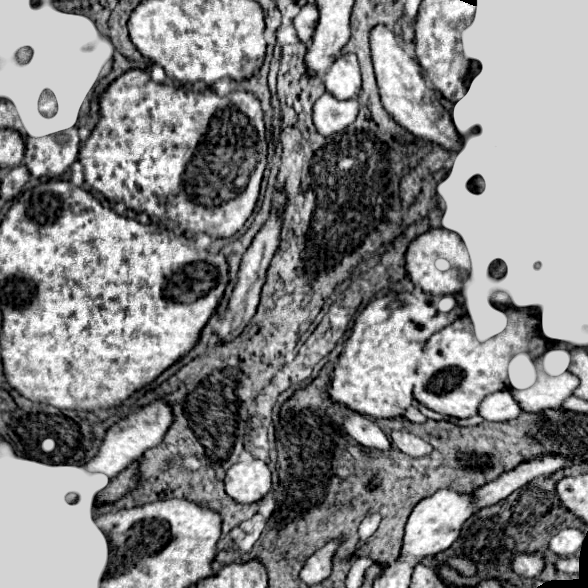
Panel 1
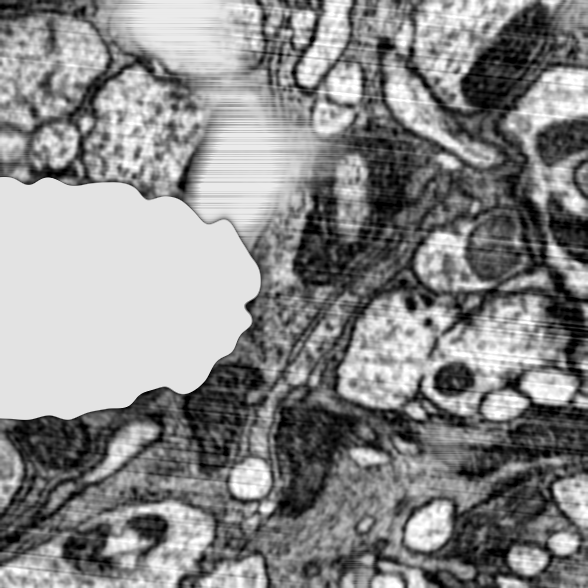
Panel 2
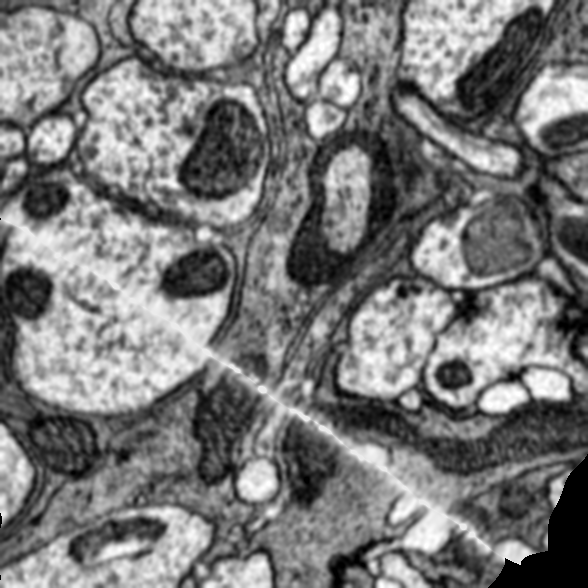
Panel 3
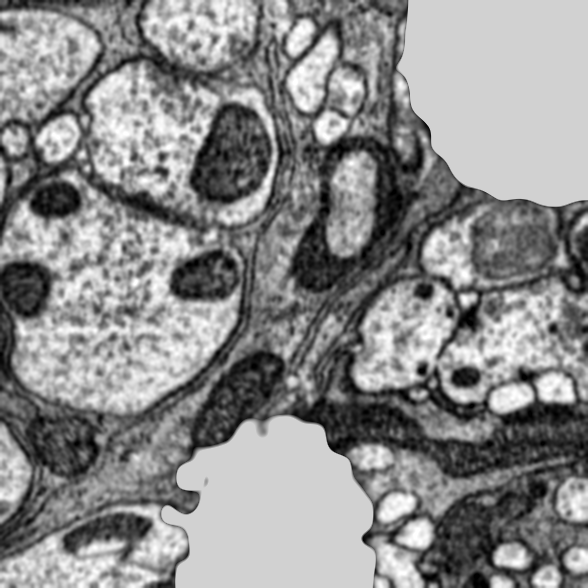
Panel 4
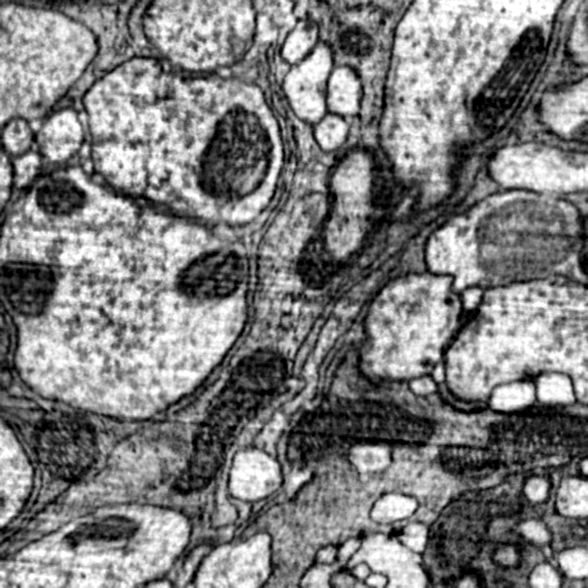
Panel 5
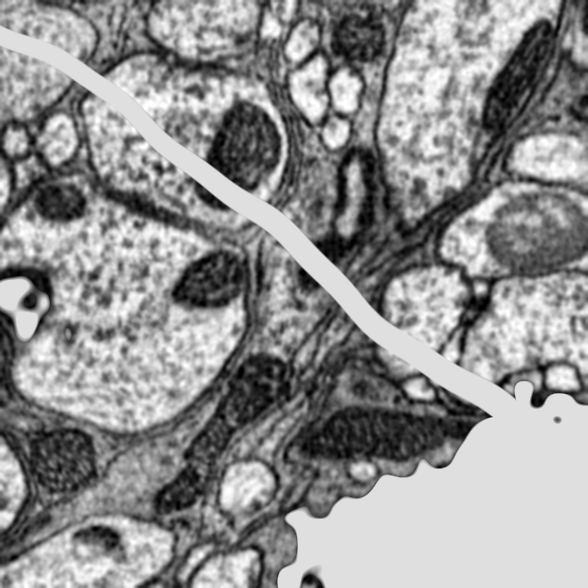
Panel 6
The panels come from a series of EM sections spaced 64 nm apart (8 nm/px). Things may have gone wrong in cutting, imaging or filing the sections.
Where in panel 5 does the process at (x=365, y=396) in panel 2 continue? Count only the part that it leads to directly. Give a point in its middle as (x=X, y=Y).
(x=410, y=324)

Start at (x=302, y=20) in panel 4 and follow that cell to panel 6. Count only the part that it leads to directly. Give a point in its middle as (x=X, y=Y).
(x=305, y=39)

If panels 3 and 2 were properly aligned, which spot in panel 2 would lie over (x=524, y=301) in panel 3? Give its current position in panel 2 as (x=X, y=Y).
(x=529, y=304)

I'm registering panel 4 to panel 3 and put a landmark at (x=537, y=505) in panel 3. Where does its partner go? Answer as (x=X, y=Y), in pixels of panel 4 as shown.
(x=542, y=508)

